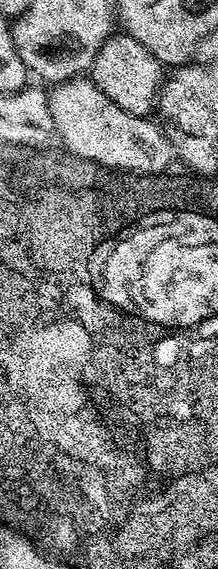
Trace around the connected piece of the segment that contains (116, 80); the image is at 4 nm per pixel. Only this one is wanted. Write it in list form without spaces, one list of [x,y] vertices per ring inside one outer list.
[[[114,34],[99,50],[91,69],[91,79],[115,106],[136,116],[148,117],[158,107],[158,95],[163,85],[163,66],[135,38]]]

